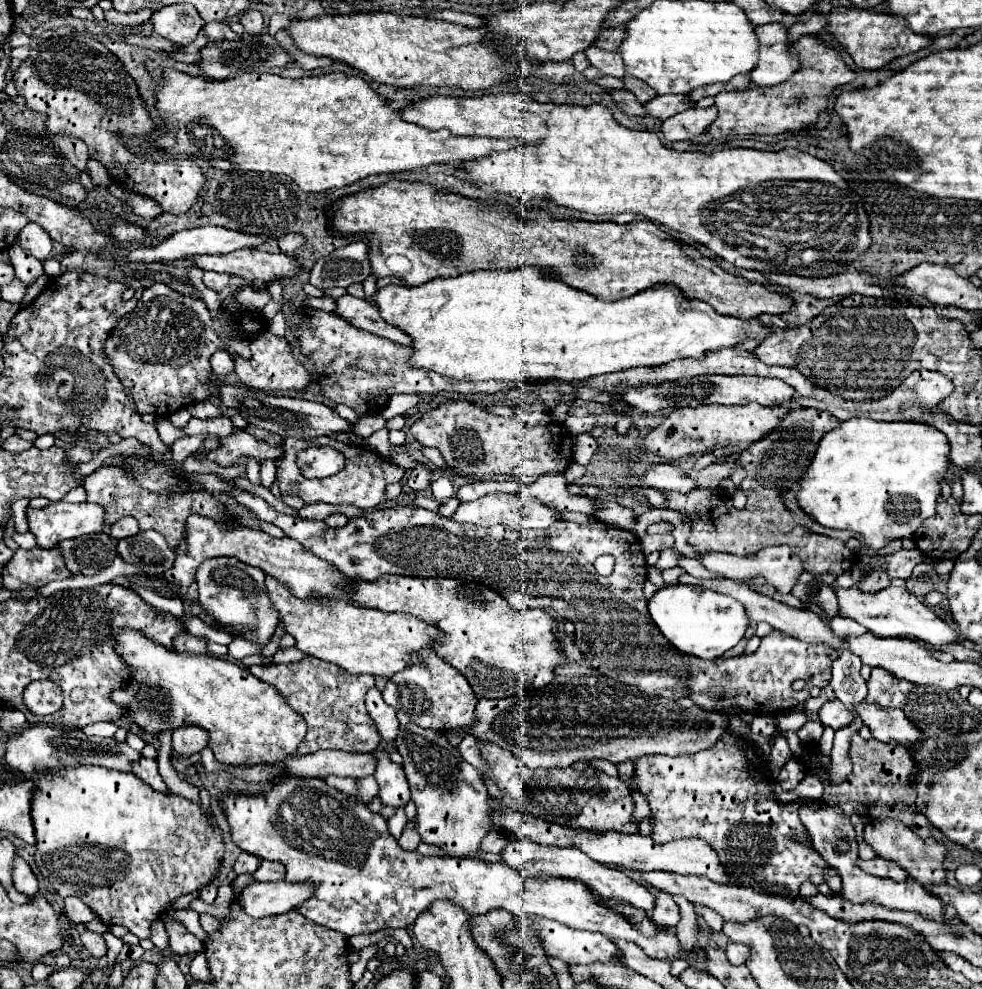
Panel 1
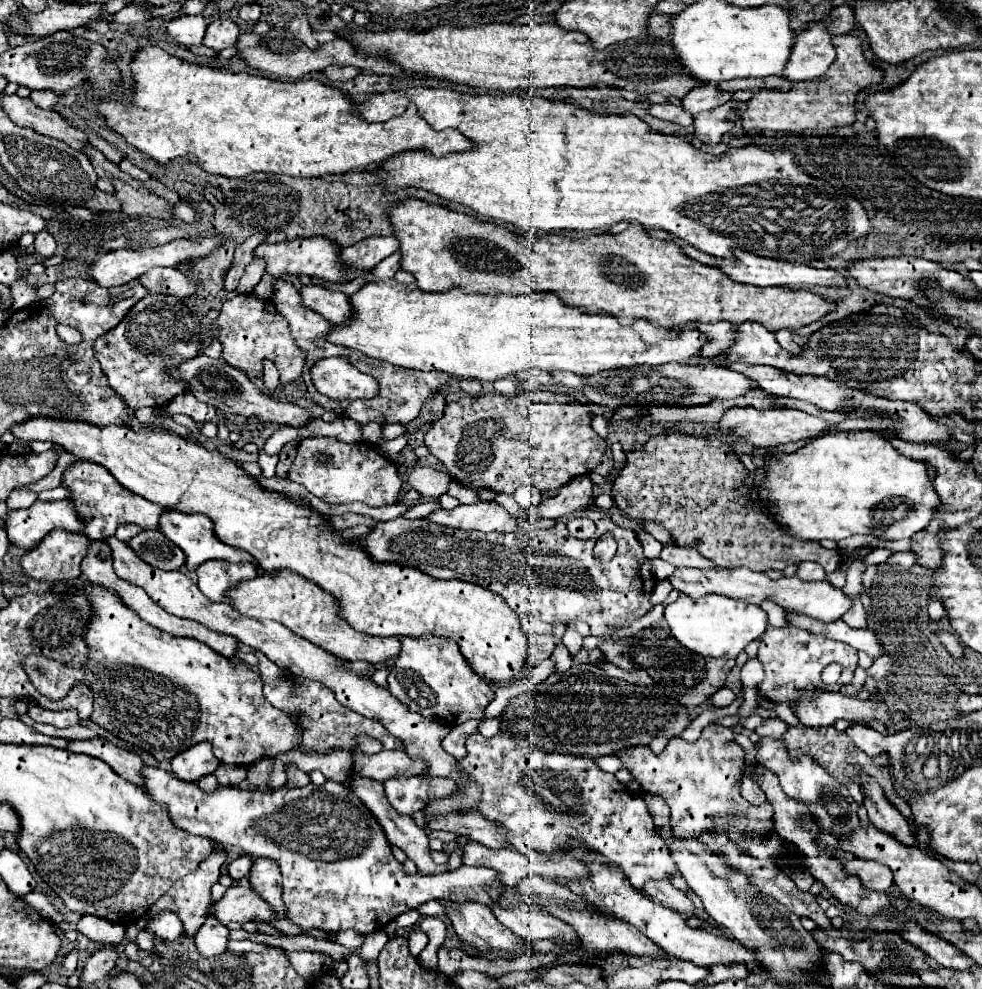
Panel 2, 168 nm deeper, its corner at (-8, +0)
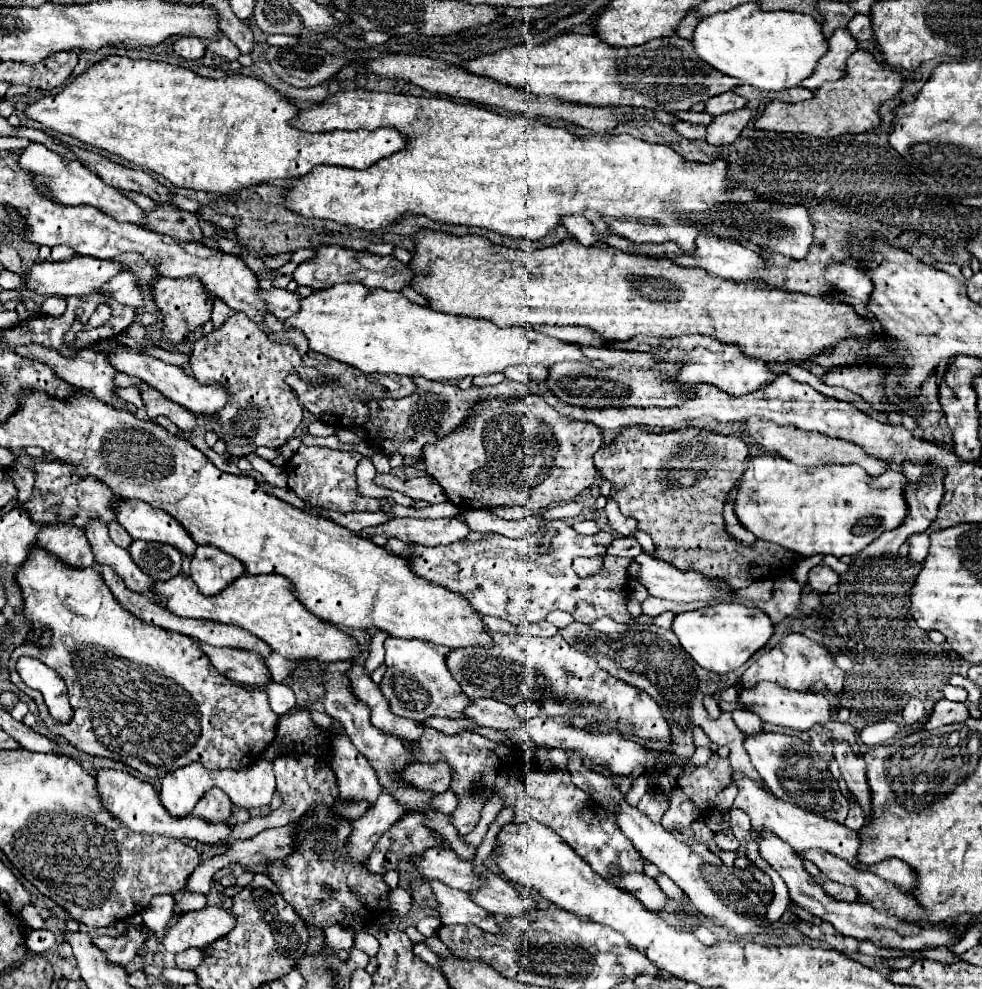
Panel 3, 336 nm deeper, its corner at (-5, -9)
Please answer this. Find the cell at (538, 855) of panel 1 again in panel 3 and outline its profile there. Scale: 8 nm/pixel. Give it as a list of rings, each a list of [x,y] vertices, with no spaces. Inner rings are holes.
[[[430,847],[422,853],[422,861],[416,863],[416,869],[426,879],[436,879],[452,889],[470,893],[484,885],[484,879],[472,869],[472,863],[474,859],[456,859],[446,847]]]

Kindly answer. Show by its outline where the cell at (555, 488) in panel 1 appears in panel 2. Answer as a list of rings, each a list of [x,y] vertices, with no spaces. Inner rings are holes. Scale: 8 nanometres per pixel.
[[[499,494],[494,501],[513,516],[528,519],[528,510],[521,509],[513,495]]]

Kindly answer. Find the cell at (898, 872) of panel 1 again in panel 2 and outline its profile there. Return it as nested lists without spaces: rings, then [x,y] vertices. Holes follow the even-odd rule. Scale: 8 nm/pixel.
[[[853,858],[843,862],[843,870],[845,874],[857,876],[867,890],[873,888],[877,892],[887,892],[893,886],[891,870],[887,870],[887,866],[877,862],[863,862],[859,858]]]

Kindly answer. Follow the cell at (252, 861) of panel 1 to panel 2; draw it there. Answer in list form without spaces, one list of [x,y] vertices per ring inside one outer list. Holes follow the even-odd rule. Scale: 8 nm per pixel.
[[[239,856],[239,858],[235,858],[231,864],[227,864],[227,872],[229,872],[229,876],[235,880],[235,882],[239,882],[239,880],[243,880],[247,874],[249,874],[249,870],[251,870],[251,858],[249,856]]]

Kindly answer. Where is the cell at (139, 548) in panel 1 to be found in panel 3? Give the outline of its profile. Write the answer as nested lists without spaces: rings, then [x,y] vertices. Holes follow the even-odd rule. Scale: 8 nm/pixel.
[[[132,541],[128,551],[132,561],[156,581],[166,581],[180,575],[182,553],[176,547],[168,547],[164,543]]]

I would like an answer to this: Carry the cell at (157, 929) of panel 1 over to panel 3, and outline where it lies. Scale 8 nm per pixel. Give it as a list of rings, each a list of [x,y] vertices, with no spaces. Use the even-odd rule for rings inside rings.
[[[160,895],[152,899],[152,903],[144,909],[142,921],[156,933],[164,935],[170,927],[170,919],[174,915],[174,897],[172,895]]]

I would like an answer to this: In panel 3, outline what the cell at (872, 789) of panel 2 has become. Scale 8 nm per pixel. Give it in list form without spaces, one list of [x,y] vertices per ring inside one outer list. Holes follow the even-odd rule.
[[[836,743],[834,745],[834,757],[840,765],[842,779],[846,781],[848,789],[858,799],[858,803],[862,805],[866,819],[870,819],[872,817],[872,791],[870,791],[868,781],[866,781],[866,765],[864,765],[862,755],[856,755],[848,747],[848,743]]]

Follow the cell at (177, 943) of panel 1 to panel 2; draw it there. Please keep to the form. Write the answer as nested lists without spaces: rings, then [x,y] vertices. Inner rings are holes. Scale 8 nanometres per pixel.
[[[213,850],[201,864],[195,872],[179,878],[171,890],[167,894],[163,894],[163,898],[159,898],[151,908],[149,908],[149,914],[151,916],[157,916],[159,912],[163,910],[169,910],[173,914],[177,914],[185,926],[185,932],[189,932],[191,936],[195,936],[195,932],[203,926],[205,922],[205,914],[207,914],[207,904],[211,904],[211,886],[219,880],[219,870],[225,862],[225,850]]]

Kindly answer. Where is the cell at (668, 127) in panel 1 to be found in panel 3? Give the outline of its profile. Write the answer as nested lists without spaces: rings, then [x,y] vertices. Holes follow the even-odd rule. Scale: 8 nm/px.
[[[738,109],[738,111],[716,115],[712,123],[706,125],[706,143],[714,147],[732,143],[754,115],[756,111],[752,109]]]

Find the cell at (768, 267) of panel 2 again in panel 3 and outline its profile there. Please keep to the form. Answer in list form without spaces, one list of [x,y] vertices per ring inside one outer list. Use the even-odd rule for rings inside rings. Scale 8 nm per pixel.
[[[700,237],[696,239],[696,253],[694,255],[666,255],[674,263],[682,267],[694,267],[694,269],[704,269],[712,275],[730,279],[730,281],[748,281],[748,279],[758,279],[766,269],[766,261],[760,253],[750,251],[742,247],[740,243],[726,241],[726,239],[716,239],[716,237]]]

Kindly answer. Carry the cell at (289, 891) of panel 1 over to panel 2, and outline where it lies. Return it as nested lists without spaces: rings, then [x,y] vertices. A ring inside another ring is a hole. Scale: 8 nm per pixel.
[[[231,886],[223,894],[221,900],[213,902],[207,908],[207,916],[215,916],[223,926],[229,922],[247,922],[253,918],[261,918],[265,922],[273,920],[275,914],[267,910],[267,904],[255,894],[249,886]]]

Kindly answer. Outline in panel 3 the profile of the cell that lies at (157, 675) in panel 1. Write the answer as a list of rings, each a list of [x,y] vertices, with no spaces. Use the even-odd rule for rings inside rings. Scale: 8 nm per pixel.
[[[34,547],[28,561],[18,569],[16,581],[24,593],[26,619],[32,623],[32,631],[28,633],[28,643],[16,647],[10,657],[10,681],[36,701],[46,727],[52,733],[62,735],[68,743],[76,745],[88,755],[110,757],[134,767],[146,777],[162,779],[166,773],[190,765],[192,761],[198,761],[208,769],[252,767],[276,739],[276,725],[280,717],[270,709],[266,691],[232,683],[228,677],[220,675],[220,671],[216,671],[210,659],[200,651],[200,643],[196,643],[192,637],[166,631],[132,617],[124,607],[120,607],[104,579],[92,567],[66,567],[56,557],[48,555],[40,547]],[[48,627],[54,633],[52,645],[46,649],[36,647],[34,639],[38,637],[40,629]],[[24,655],[40,659],[66,681],[70,705],[74,709],[74,715],[68,723],[52,719],[42,693],[30,689],[20,679],[16,661]]]

